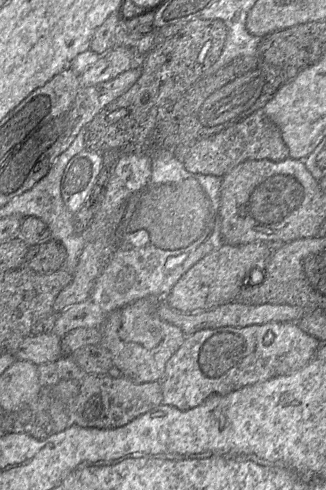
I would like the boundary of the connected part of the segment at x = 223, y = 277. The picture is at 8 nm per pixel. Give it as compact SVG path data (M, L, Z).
M265 242L223 244L189 269L164 298L171 307L180 311L207 310L235 301L246 274L252 269L252 272L263 272L272 251L273 246Z

